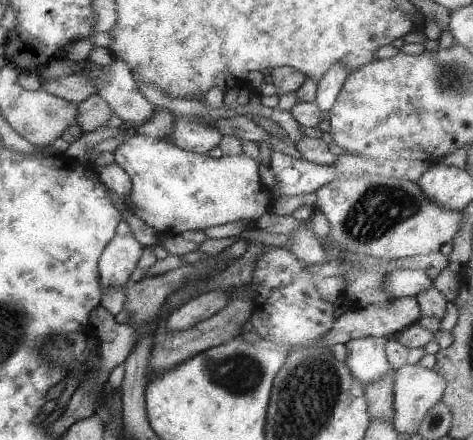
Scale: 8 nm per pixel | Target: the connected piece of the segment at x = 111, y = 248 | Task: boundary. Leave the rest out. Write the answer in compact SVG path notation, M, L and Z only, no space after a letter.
M116 233L106 244L98 262L102 292L108 288L124 288L134 268L138 266L142 253L143 245L133 236L120 236Z

